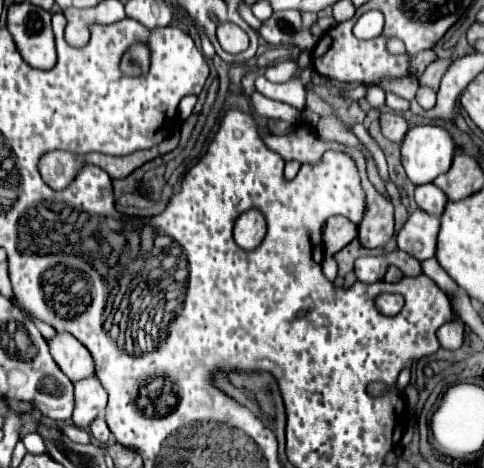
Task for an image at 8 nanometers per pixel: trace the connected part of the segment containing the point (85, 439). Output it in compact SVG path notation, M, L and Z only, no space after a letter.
M63 426L63 432L65 432L73 442L79 442L79 444L91 444L91 436L89 436L85 430L77 428L77 426Z

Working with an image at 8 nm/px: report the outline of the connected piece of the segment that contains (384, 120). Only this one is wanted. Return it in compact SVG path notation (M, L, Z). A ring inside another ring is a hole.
M383 112L379 116L379 120L381 120L381 132L383 132L385 138L389 138L391 142L403 142L403 138L409 130L409 124L401 114Z

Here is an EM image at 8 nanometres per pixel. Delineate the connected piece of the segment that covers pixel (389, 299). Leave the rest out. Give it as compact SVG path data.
M381 294L377 296L377 308L385 314L385 316L395 316L401 312L403 308L403 296L401 294Z

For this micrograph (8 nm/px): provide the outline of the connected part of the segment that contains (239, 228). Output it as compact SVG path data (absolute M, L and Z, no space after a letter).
M249 210L245 214L241 214L235 222L235 242L237 246L241 246L243 250L255 250L263 238L265 238L265 218L261 212L257 210Z

